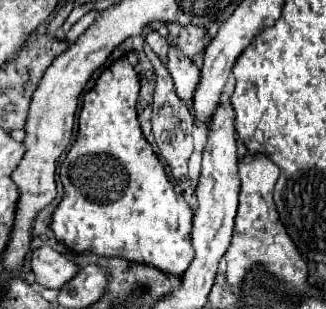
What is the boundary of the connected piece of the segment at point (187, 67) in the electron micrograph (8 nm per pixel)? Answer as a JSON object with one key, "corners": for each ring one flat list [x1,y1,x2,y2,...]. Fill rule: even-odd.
{"corners":[[169,44,169,56,167,56,167,68,173,76,175,90,179,98,187,104,191,104,191,96,195,92,195,86,199,82,199,68,191,58,185,58,175,44]]}

